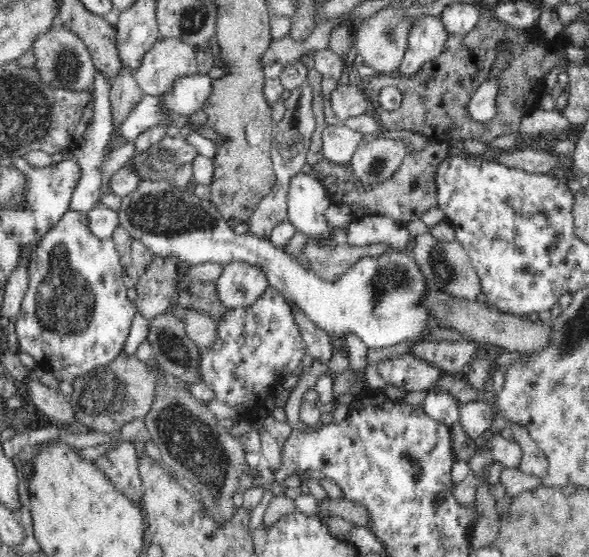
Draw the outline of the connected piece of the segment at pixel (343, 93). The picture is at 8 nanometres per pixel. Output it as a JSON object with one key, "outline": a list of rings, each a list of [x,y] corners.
{"outline":[[[345,79],[330,93],[330,102],[332,102],[332,110],[342,122],[350,117],[369,113],[368,102],[361,86],[351,85]]]}

